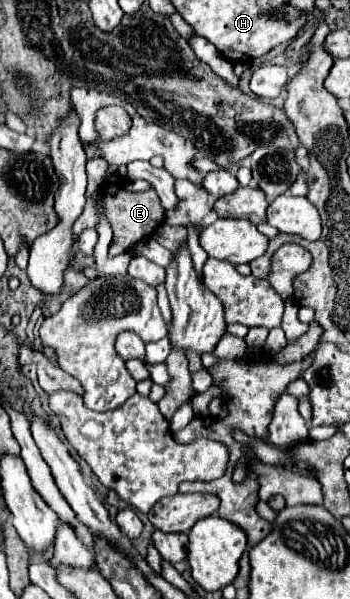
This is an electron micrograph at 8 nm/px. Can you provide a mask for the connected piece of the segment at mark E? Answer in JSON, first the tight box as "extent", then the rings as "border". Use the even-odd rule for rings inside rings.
{"extent":[103,185,165,257],"border":[[[103,185],[103,187],[105,187],[103,207],[113,227],[113,241],[109,245],[109,257],[115,257],[123,253],[127,247],[131,247],[135,241],[147,239],[161,225],[165,209],[161,207],[161,201],[157,193],[153,193],[153,189],[143,191],[143,193],[127,193],[119,185]]]}

